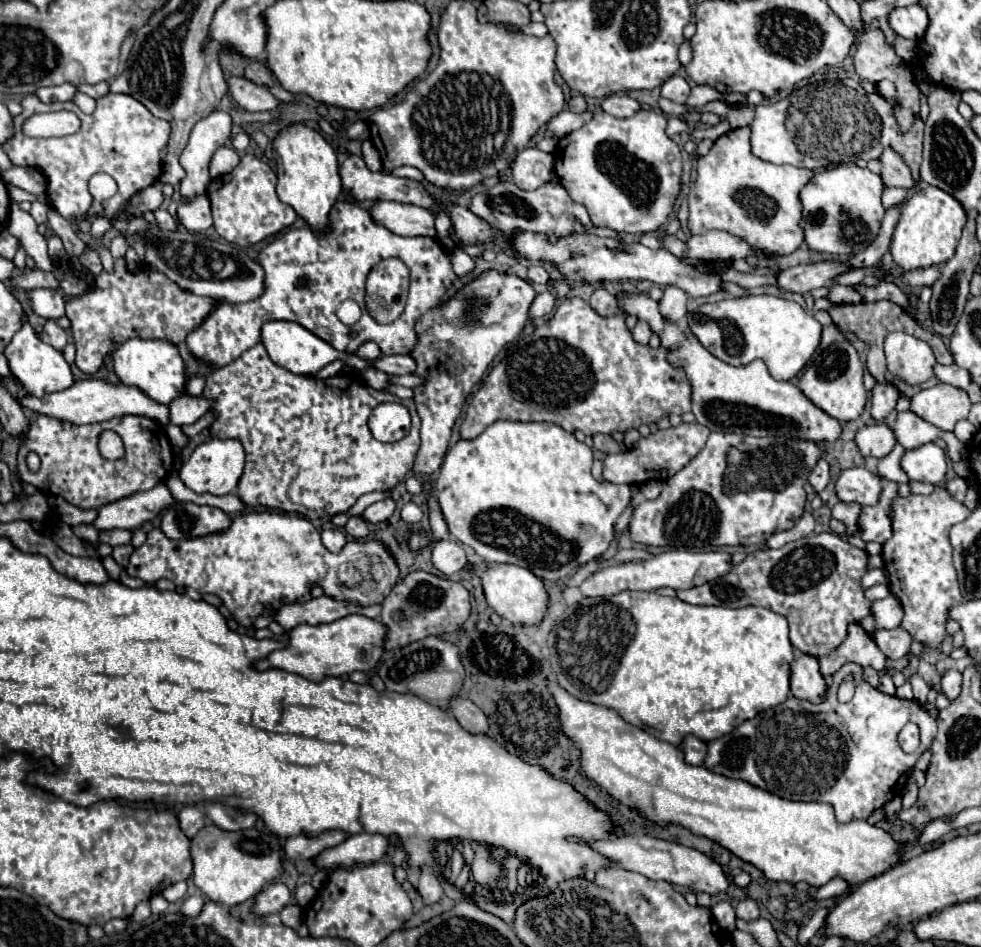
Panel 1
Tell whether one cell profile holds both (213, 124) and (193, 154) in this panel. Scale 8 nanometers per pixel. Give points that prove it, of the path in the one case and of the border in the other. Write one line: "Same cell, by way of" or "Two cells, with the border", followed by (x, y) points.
Same cell, by way of (207, 143)

